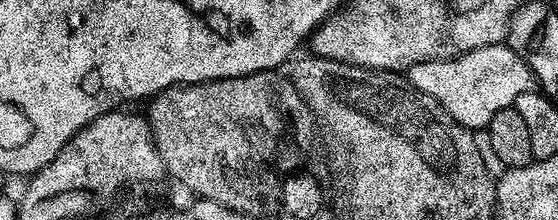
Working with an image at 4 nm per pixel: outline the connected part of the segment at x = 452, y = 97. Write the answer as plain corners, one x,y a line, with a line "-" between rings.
492,43
474,51
443,59
432,59
409,68
407,78
423,93
435,97
452,119
470,129
488,128
499,109
513,106
519,93
534,90
533,71
505,43

